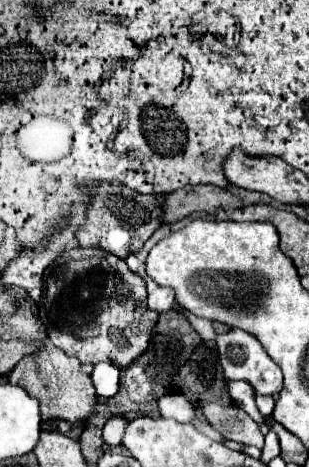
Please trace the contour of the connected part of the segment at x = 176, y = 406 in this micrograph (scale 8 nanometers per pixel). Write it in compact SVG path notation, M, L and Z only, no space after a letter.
M181 393L165 395L159 399L159 411L165 417L173 417L179 423L191 423L197 417L197 409Z

